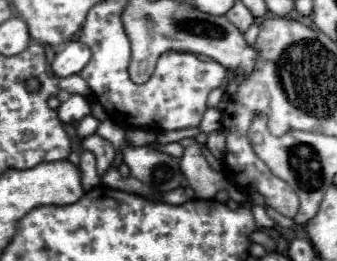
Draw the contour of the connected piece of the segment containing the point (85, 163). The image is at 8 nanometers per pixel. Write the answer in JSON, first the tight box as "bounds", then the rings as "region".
{"bounds":[80,150,100,190],"region":[[[84,150],[80,154],[80,172],[88,178],[88,190],[94,186],[100,186],[100,178],[96,172],[96,158],[90,150]]]}

